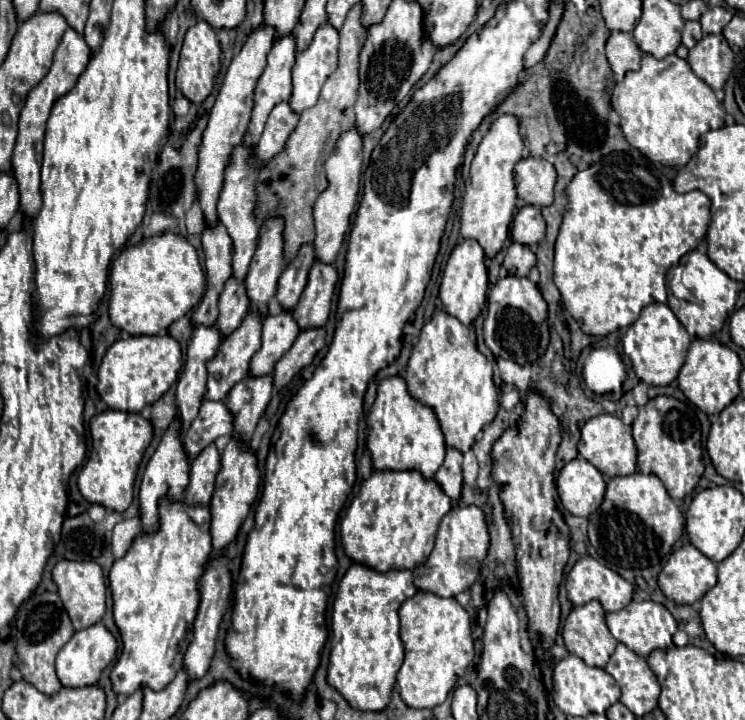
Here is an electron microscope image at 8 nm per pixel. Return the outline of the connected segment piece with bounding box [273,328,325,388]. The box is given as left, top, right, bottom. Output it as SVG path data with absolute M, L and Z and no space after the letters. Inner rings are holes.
M307 328L301 330L301 334L295 338L289 352L277 362L273 370L275 386L283 388L291 382L291 378L303 368L309 366L315 358L315 354L325 346L325 328Z

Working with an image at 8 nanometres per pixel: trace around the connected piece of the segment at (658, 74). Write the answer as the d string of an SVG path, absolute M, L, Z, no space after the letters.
M643 54L641 68L627 72L615 90L613 110L621 116L627 142L641 150L651 162L683 168L699 146L699 136L723 126L725 110L715 92L691 70L687 60L671 54L663 60Z

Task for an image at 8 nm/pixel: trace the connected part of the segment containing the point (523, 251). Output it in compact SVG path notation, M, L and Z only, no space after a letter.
M513 242L507 248L503 266L507 268L507 272L511 276L527 276L529 270L535 266L535 254L525 246L525 244L517 244Z

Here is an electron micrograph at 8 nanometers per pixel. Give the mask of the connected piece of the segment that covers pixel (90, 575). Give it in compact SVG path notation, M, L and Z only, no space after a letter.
M61 560L53 568L53 580L59 586L59 596L63 600L65 610L69 612L69 618L73 622L75 630L89 628L97 624L105 614L105 578L101 572L101 566L97 562L75 562L75 560Z

